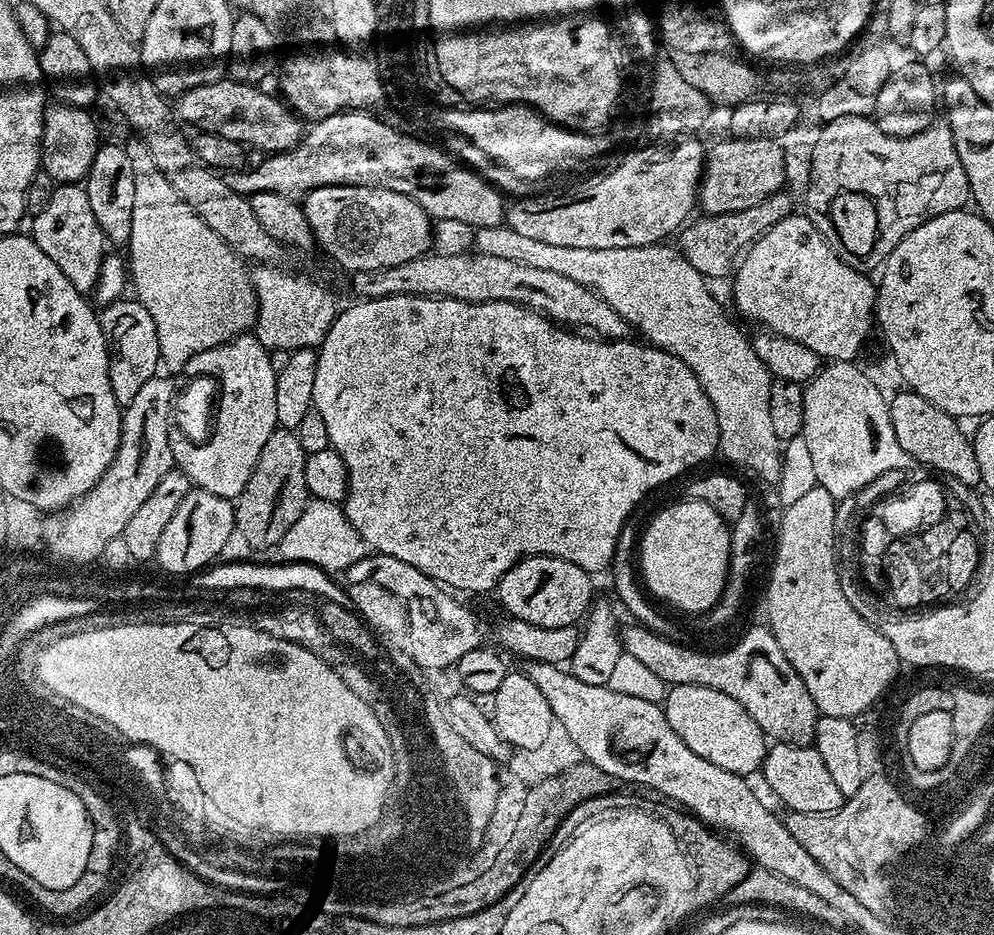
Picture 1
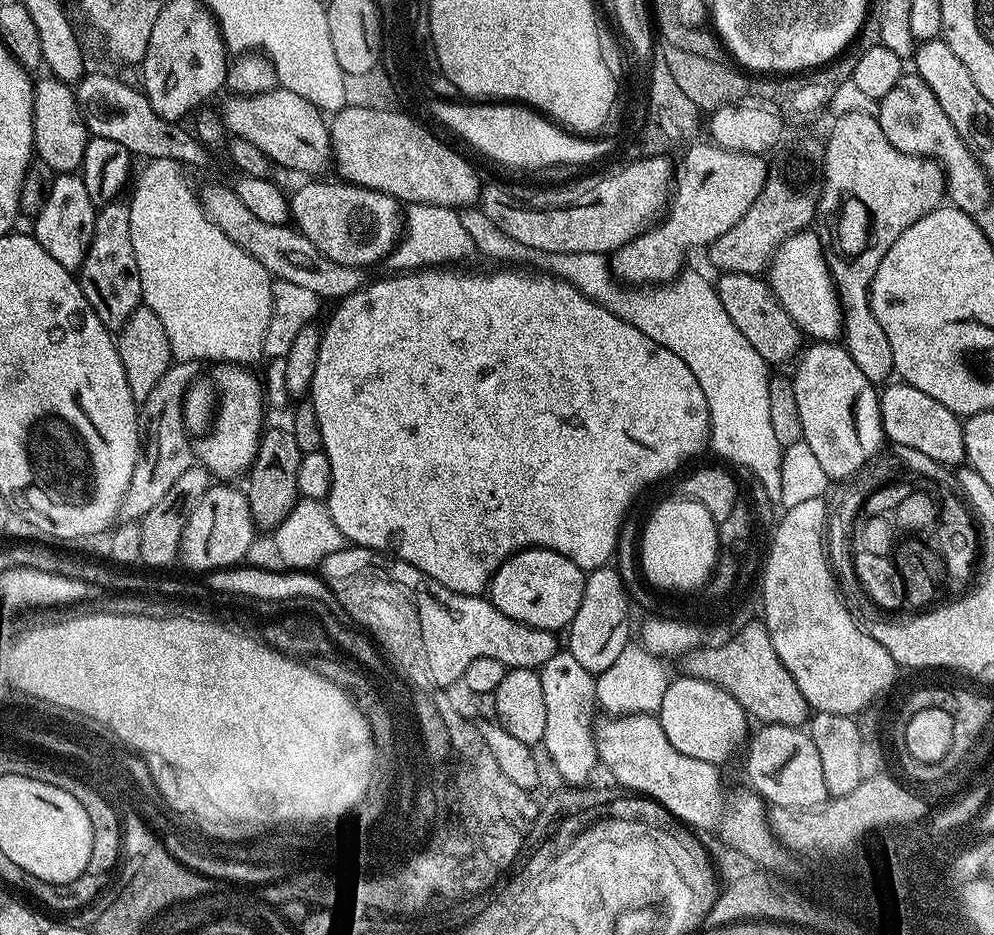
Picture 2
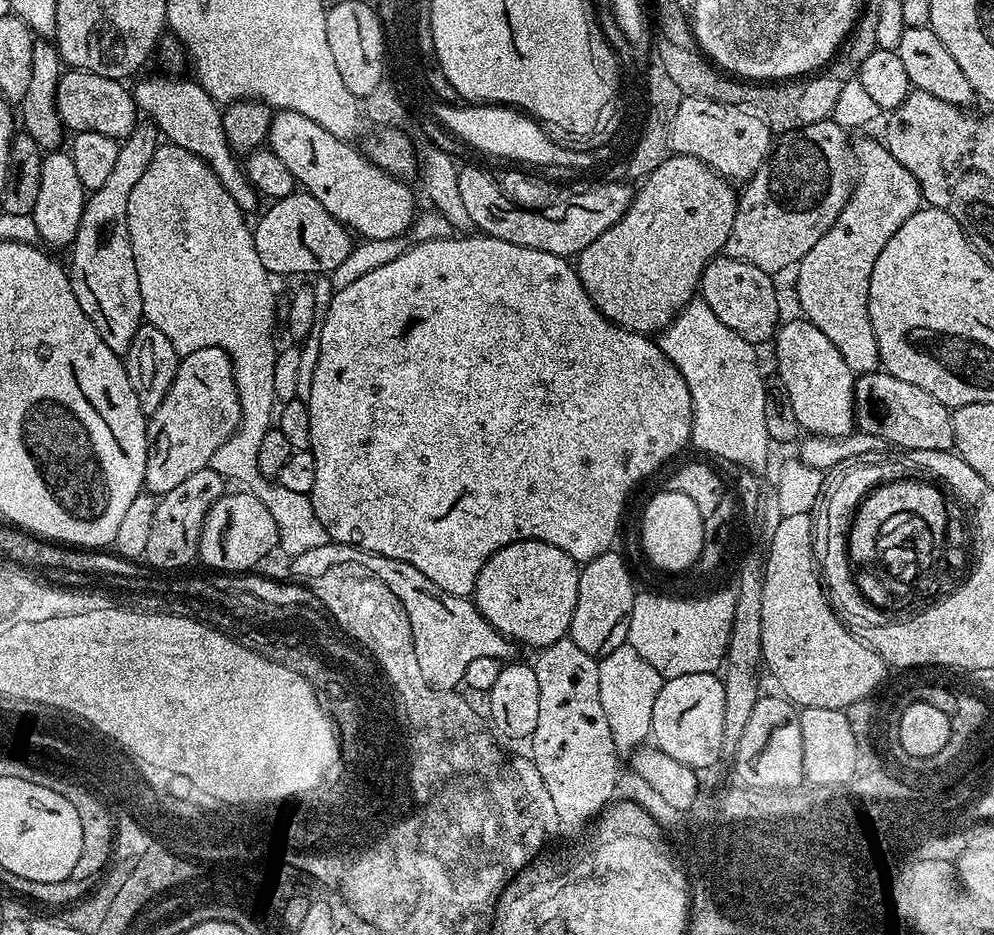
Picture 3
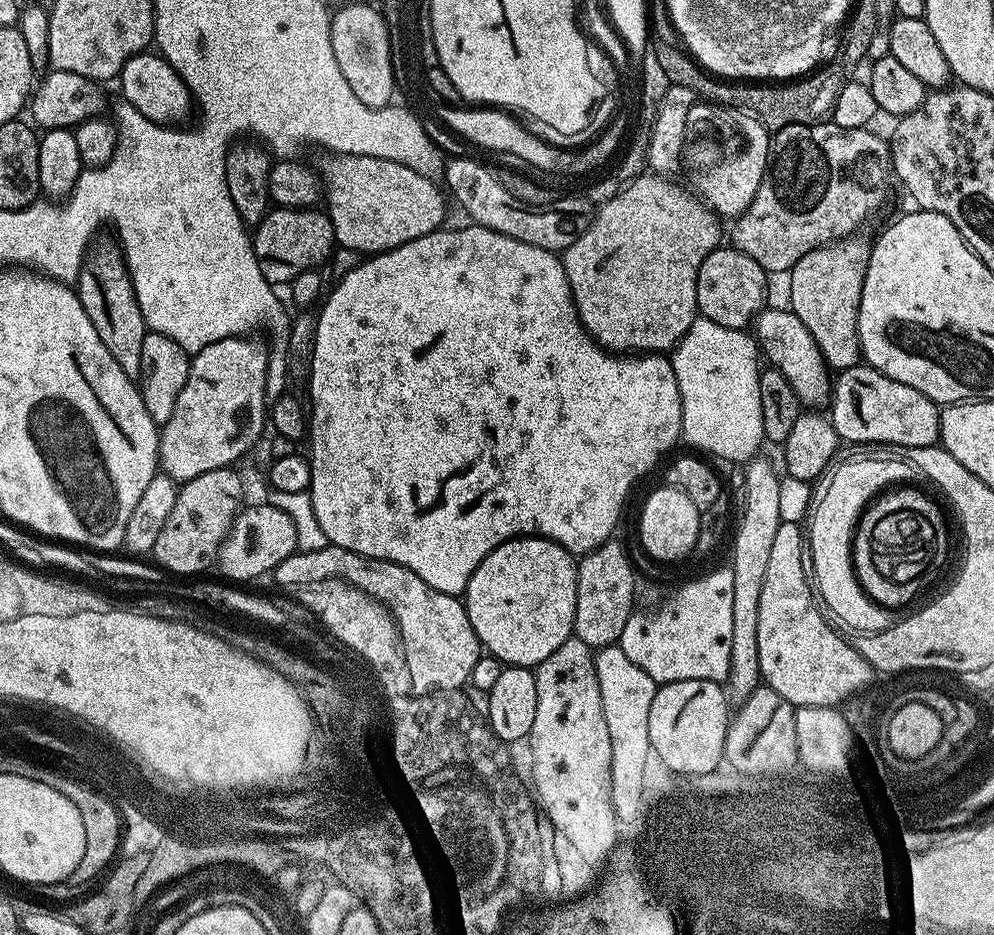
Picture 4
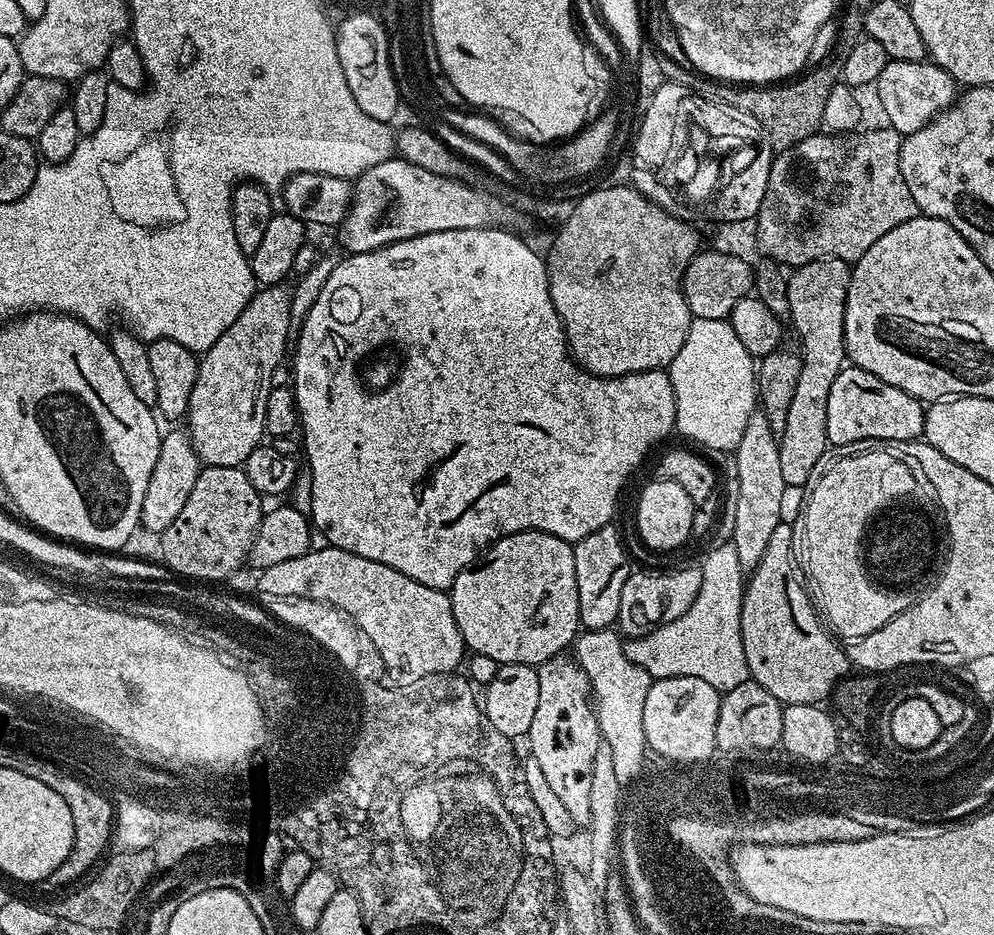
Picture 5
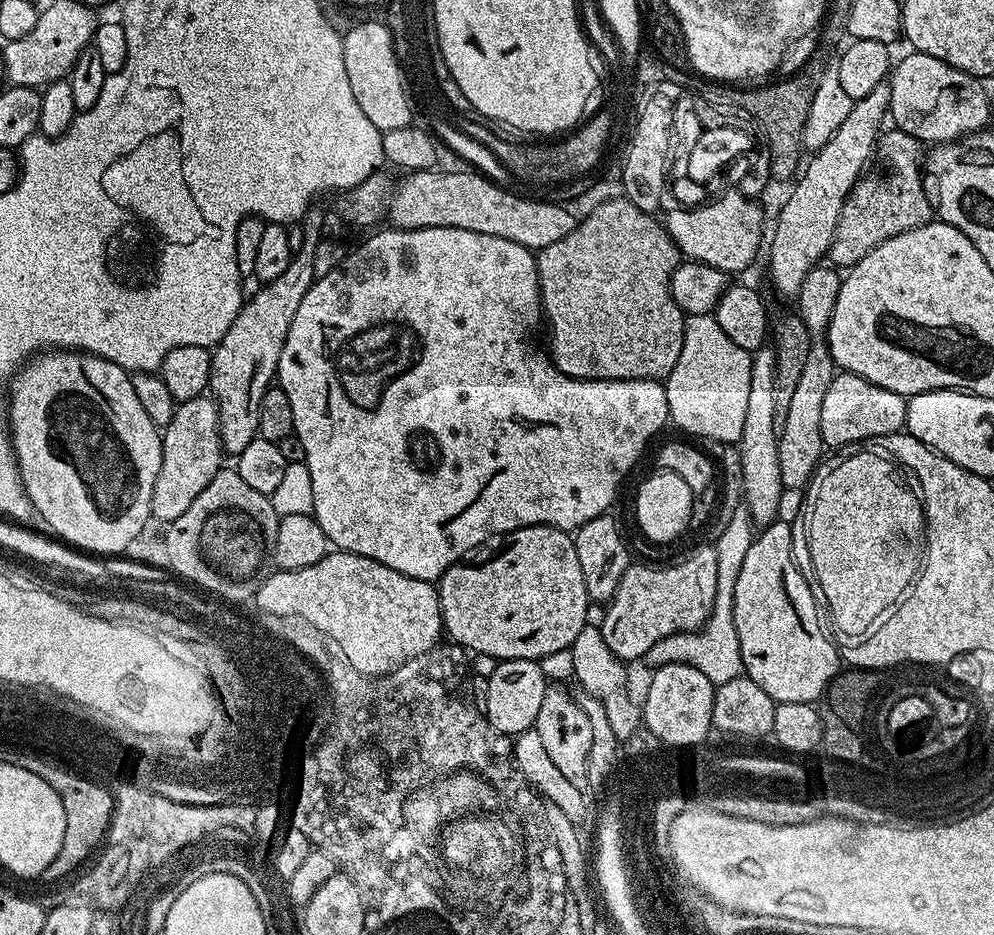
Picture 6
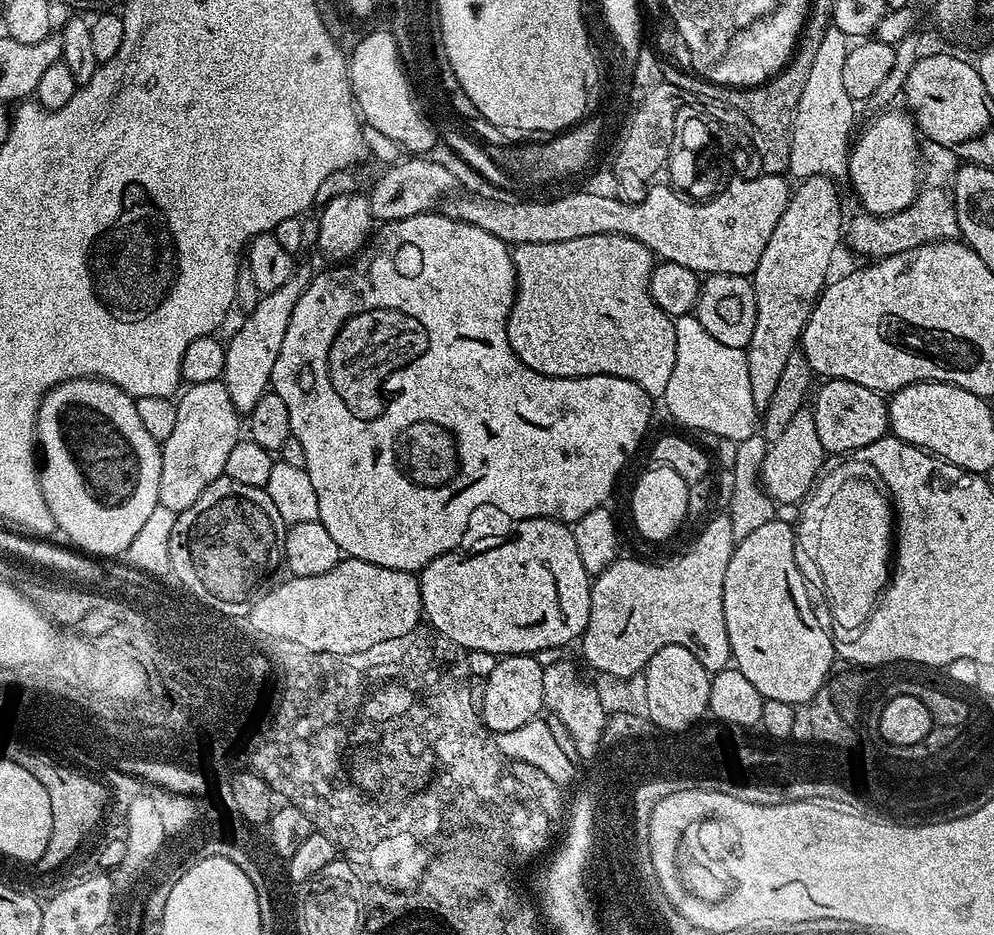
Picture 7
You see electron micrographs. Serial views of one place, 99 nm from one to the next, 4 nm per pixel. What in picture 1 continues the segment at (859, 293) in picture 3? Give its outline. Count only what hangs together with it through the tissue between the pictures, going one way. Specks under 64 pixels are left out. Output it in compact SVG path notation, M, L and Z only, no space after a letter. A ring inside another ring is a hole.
M866 116L834 118L827 121L823 127L824 129L817 134L816 141L812 144L812 165L808 168L808 193L804 196L804 204L808 207L805 209L810 222L814 222L814 226L824 235L826 242L838 254L838 258L842 258L842 262L846 262L846 266L857 268L859 272L865 274L871 273L871 268L879 269L894 250L894 246L898 246L898 242L902 242L902 238L906 234L910 234L910 230L922 226L922 222L934 218L938 214L959 212L967 205L964 203L969 203L970 193L966 170L962 166L962 158L958 158L958 150L954 146L954 134L946 122L940 122L940 124L933 122L913 136L888 136L876 125L875 119Z

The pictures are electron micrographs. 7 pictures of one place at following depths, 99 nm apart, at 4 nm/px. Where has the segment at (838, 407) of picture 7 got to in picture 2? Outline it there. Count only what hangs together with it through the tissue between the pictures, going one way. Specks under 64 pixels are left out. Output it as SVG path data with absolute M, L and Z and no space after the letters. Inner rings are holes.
M903 382L889 383L885 392L879 393L880 421L884 435L891 443L902 443L903 446L920 450L934 462L947 466L960 466L965 463L964 426L961 417L950 411L942 402L934 402L930 394L922 394L914 386Z

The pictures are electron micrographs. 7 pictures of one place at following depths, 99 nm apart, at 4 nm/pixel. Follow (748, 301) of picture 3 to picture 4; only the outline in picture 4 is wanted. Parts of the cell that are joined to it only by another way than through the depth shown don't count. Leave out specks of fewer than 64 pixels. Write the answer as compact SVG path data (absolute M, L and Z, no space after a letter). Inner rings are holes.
M734 246L724 247L716 247L704 259L702 266L698 266L698 274L696 275L696 310L703 319L718 322L718 326L744 330L749 327L757 313L765 307L764 287L767 286L769 277L766 275L764 268L758 266L758 262L754 262L754 258L750 258L744 252L739 252Z

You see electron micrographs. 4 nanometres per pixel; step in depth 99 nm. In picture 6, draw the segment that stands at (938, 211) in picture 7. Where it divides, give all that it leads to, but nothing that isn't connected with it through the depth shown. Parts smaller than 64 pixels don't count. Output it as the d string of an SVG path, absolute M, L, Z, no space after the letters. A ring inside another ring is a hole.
M892 126L883 133L878 144L878 152L879 155L884 155L884 160L892 173L885 180L865 175L853 184L840 215L840 226L836 230L836 237L828 248L827 259L837 269L851 268L859 260L866 258L866 254L870 254L870 250L874 250L882 242L906 230L914 230L933 219L932 204L924 193L922 142L900 128Z

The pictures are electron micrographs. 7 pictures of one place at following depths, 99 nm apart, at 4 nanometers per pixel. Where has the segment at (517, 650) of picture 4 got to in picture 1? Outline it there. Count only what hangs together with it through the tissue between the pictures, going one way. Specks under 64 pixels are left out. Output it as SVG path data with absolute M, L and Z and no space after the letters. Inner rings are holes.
M527 556L500 579L500 604L513 620L530 622L534 626L579 625L593 607L593 577L586 570L557 556Z

